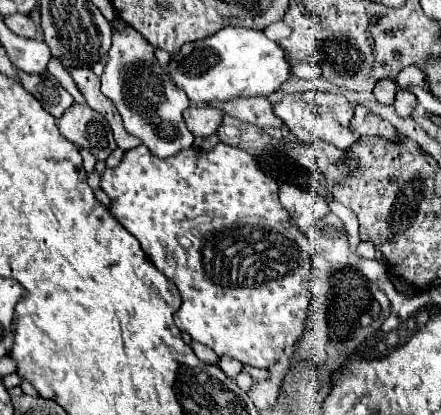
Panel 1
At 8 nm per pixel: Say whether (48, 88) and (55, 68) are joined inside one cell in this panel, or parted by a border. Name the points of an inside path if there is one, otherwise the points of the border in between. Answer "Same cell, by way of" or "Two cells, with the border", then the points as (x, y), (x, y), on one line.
Two cells, with the border (46, 73), (50, 77), (55, 78), (55, 80), (58, 80), (70, 92), (70, 95), (72, 95), (75, 102)

